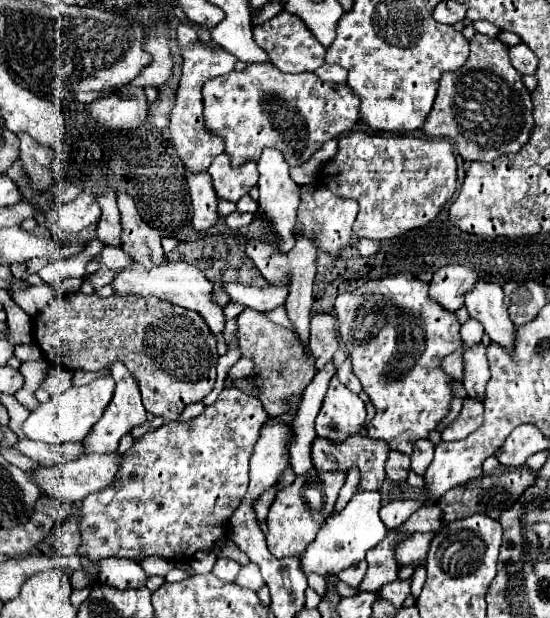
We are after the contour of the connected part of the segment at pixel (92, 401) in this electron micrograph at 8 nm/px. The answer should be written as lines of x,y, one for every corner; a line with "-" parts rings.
110,375
98,377
84,387
70,387
68,391
50,399
48,403
38,405
24,421
22,431
26,433
28,439
50,443
50,445
62,445
62,443
58,443
60,439
82,441
92,431
92,427
98,423
98,419
102,417
112,395
114,395
114,379

